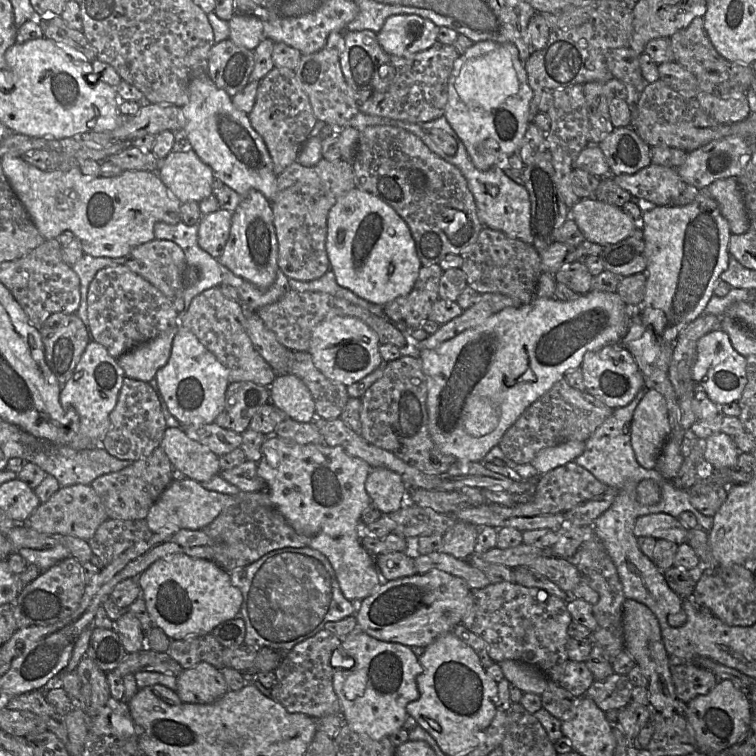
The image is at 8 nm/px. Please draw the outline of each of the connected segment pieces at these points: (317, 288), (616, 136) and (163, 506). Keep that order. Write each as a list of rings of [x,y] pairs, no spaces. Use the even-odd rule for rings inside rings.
[[[327,271],[323,276],[318,279],[312,281],[299,281],[295,279],[288,279],[290,289],[304,292],[304,291],[312,291],[312,292],[324,292],[336,296],[338,298],[342,298],[352,304],[358,305],[362,308],[365,308],[372,313],[377,315],[383,315],[382,306],[375,305],[370,303],[352,291],[340,286],[335,278],[333,271]]]
[[[618,127],[599,144],[612,176],[635,174],[652,163],[650,146],[632,127]]]
[[[192,479],[173,480],[151,506],[145,518],[153,533],[163,530],[200,530],[232,503],[233,495],[207,490]]]

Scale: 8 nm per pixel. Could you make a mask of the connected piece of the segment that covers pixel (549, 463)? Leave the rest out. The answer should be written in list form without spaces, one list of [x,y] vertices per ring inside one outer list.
[[[584,441],[564,442],[542,449],[530,464],[537,470],[539,475],[543,475],[558,466],[574,461],[583,453],[584,449]]]

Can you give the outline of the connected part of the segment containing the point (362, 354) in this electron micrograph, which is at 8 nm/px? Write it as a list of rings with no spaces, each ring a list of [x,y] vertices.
[[[332,316],[313,329],[308,353],[311,354],[315,366],[326,378],[349,386],[382,365],[379,346],[376,333],[360,319],[350,316]]]

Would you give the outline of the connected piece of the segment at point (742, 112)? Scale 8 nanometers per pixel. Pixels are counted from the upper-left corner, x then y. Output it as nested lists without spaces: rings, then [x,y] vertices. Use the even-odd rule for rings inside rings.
[[[699,92],[695,99],[702,109],[719,123],[737,123],[745,120],[751,114],[745,95],[720,98]]]

